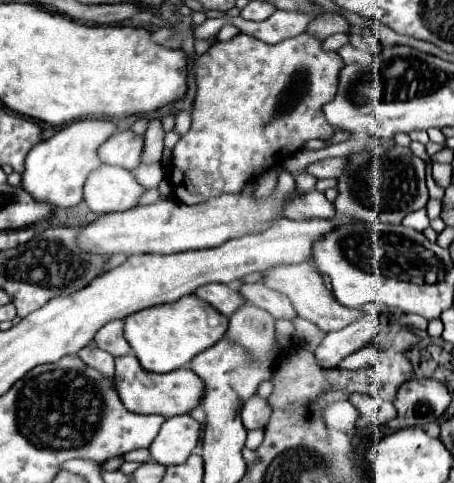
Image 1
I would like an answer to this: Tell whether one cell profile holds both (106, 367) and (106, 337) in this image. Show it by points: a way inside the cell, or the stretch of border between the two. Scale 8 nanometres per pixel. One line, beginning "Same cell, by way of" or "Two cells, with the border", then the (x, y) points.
Two cells, with the border (93, 344), (97, 346), (97, 348), (107, 351), (108, 353), (110, 353), (110, 355), (113, 355), (115, 358)

